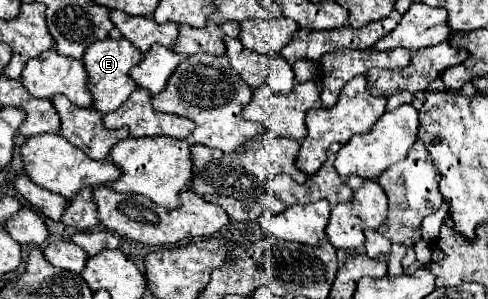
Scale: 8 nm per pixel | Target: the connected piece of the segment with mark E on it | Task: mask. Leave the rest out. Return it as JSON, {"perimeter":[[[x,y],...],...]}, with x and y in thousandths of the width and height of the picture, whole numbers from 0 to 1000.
{"perimeter":[[[219,127],[219,134],[199,134],[178,154],[170,181],[170,221],[178,234],[178,288],[191,321],[191,361],[219,381],[240,368],[273,301],[281,301],[281,281],[264,261],[264,234],[293,194],[293,181],[256,127]]]}

